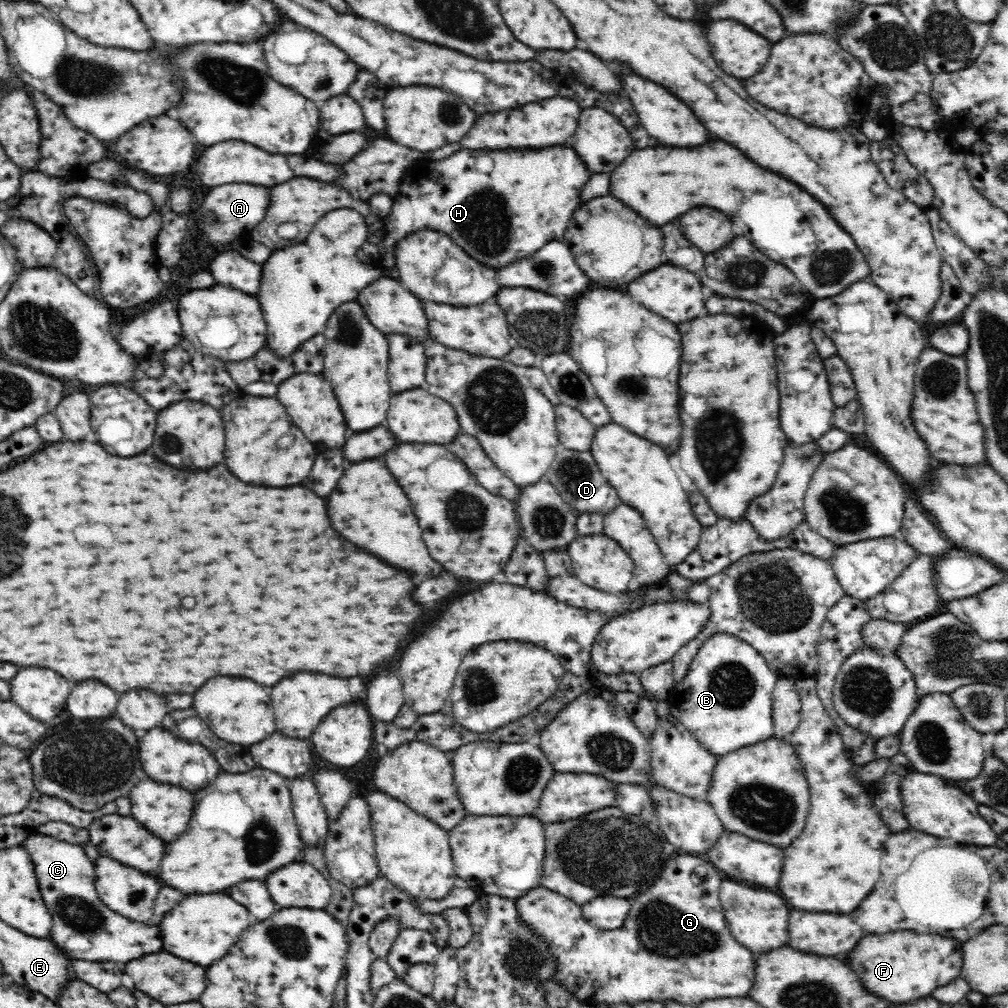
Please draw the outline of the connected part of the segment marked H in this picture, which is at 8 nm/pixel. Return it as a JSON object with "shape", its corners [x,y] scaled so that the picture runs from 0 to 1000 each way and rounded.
{"shape":[[[563,143],[556,147],[526,149],[457,148],[438,159],[414,159],[403,167],[388,209],[380,215],[383,232],[376,244],[380,267],[391,266],[391,244],[409,230],[431,228],[443,232],[462,252],[486,266],[498,266],[534,250],[540,242],[552,238],[561,241],[563,220],[575,204],[575,190],[585,177],[582,165]]]}

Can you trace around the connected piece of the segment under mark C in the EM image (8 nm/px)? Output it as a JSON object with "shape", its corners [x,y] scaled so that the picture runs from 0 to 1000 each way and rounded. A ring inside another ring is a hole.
{"shape":[[[32,824],[21,836],[32,852],[43,894],[53,910],[48,929],[70,952],[91,954],[125,954],[144,946],[161,943],[160,923],[157,917],[139,917],[109,903],[96,888],[93,856],[81,839],[53,829]],[[83,929],[83,940],[69,938],[67,933]]]}

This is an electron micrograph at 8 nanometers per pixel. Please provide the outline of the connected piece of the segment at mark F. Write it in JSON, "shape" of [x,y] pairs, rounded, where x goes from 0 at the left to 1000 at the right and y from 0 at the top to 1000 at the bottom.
{"shape":[[[865,927],[857,929],[841,950],[843,960],[853,968],[859,982],[887,996],[905,996],[917,988],[924,988],[929,978],[940,976],[952,968],[954,937],[946,931],[935,931],[929,927]]]}

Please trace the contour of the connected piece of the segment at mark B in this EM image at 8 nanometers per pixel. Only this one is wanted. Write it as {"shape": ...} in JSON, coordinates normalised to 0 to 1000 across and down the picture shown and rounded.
{"shape":[[[722,628],[703,631],[686,655],[679,673],[664,686],[666,708],[691,732],[702,746],[712,751],[736,741],[762,734],[768,728],[766,688],[774,669],[766,666],[760,654],[744,638]]]}

